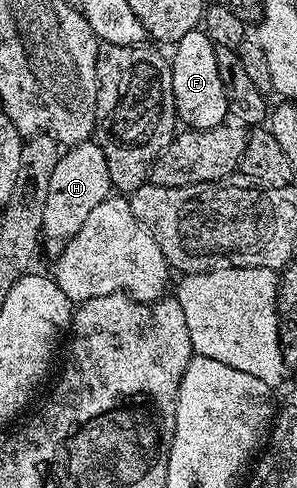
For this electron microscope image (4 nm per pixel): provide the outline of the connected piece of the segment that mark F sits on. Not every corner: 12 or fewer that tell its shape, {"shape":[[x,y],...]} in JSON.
{"shape":[[205,30],[173,44],[179,120],[203,131],[227,122],[214,42]]}

